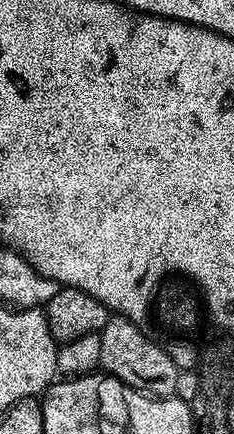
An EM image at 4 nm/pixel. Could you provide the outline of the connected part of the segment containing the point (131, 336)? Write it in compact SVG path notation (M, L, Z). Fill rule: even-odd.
M110 315L107 326L99 333L101 338L101 359L99 368L102 373L114 376L131 386L136 392L151 396L171 396L177 391L177 373L179 369L171 362L168 352L159 347L135 322L125 316Z

